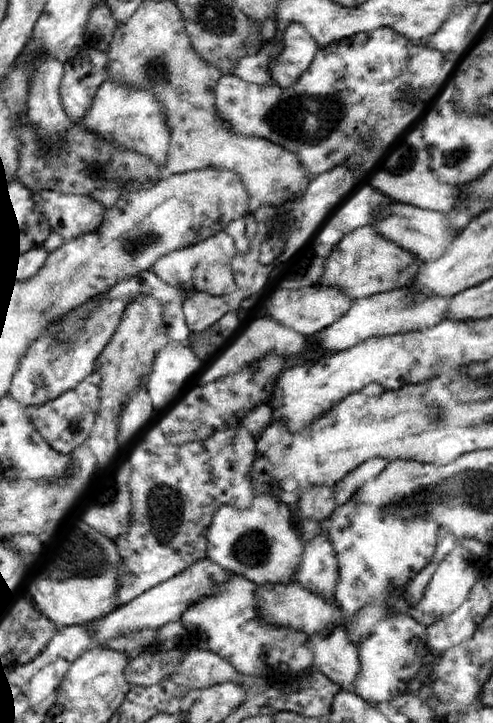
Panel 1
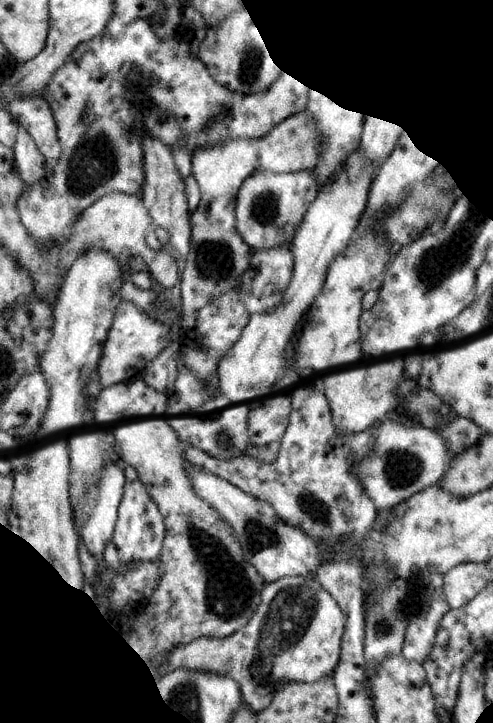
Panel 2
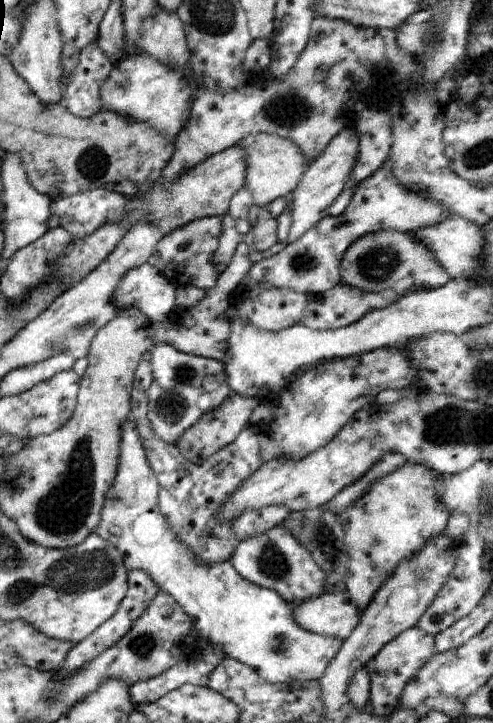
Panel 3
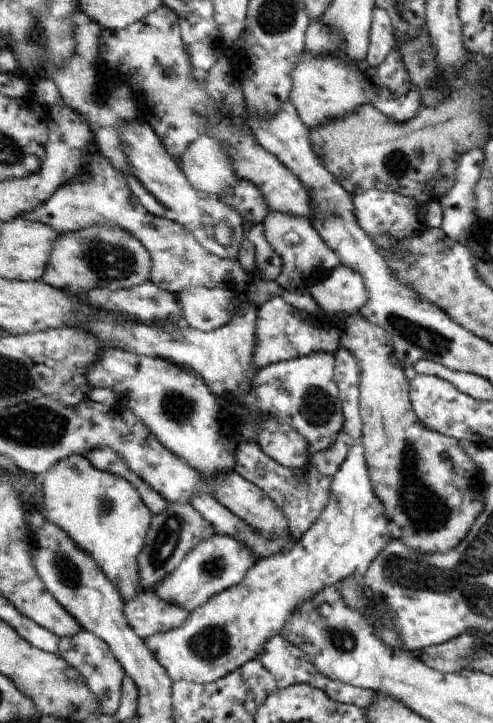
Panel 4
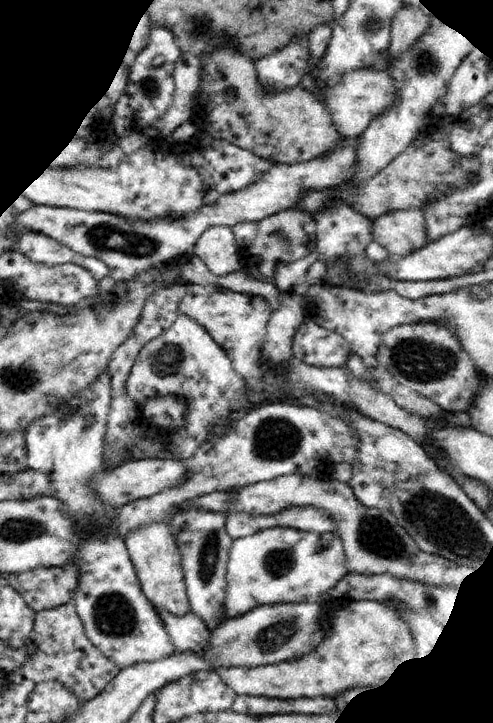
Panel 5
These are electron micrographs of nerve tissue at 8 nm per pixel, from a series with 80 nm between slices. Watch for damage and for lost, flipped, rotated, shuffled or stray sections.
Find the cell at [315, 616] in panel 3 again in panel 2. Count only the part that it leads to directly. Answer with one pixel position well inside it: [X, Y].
[492, 458]

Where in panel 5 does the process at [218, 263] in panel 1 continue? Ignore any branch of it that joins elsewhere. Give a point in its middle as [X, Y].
[283, 238]

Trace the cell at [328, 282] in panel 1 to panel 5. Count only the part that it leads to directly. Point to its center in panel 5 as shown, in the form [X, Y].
[425, 357]

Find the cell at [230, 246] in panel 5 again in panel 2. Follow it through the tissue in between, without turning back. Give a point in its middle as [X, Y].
[116, 405]

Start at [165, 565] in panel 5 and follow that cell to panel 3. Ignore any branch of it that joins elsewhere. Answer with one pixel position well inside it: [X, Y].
[276, 560]

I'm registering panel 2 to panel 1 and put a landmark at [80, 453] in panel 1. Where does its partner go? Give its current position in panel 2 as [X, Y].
[168, 542]

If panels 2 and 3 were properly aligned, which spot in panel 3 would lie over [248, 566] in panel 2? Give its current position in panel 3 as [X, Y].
[92, 507]

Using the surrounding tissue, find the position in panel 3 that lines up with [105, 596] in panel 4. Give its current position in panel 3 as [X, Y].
[387, 596]

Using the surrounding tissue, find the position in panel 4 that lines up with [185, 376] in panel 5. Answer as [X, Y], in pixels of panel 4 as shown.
[287, 409]

